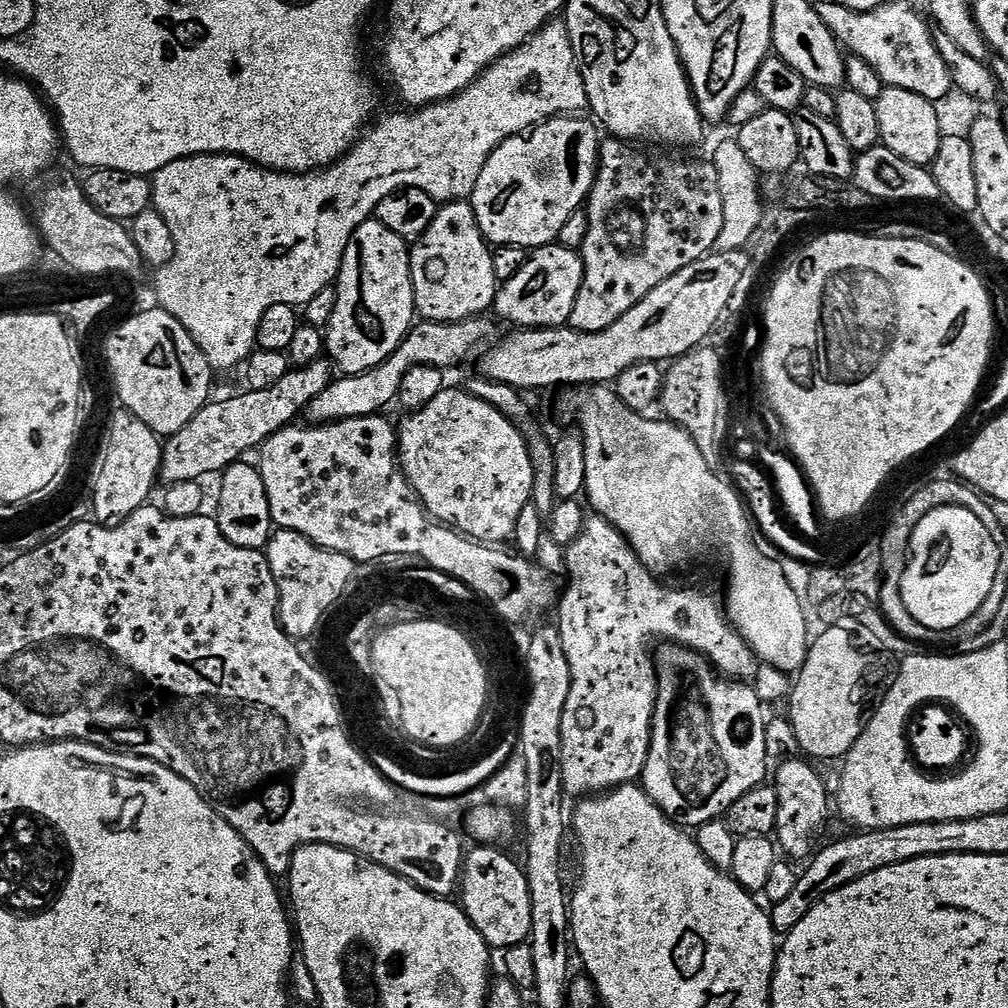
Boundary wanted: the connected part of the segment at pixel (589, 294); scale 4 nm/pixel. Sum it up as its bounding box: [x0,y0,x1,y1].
[568,138,723,332]

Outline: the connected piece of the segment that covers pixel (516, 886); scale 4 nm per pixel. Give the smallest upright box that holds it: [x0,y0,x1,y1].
[462,846,532,950]

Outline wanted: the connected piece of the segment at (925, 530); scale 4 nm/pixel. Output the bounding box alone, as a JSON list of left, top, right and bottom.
[901,505,1000,631]

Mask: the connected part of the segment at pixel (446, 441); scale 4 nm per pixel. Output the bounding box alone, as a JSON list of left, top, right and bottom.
[398,387,534,545]

